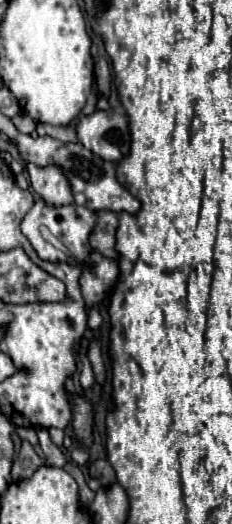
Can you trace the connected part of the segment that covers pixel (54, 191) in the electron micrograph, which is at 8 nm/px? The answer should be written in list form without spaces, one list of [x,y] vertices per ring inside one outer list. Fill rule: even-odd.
[[[27,162],[27,172],[31,176],[31,188],[47,202],[53,206],[63,206],[73,202],[73,192],[71,184],[67,182],[67,176],[59,166],[31,166]]]

